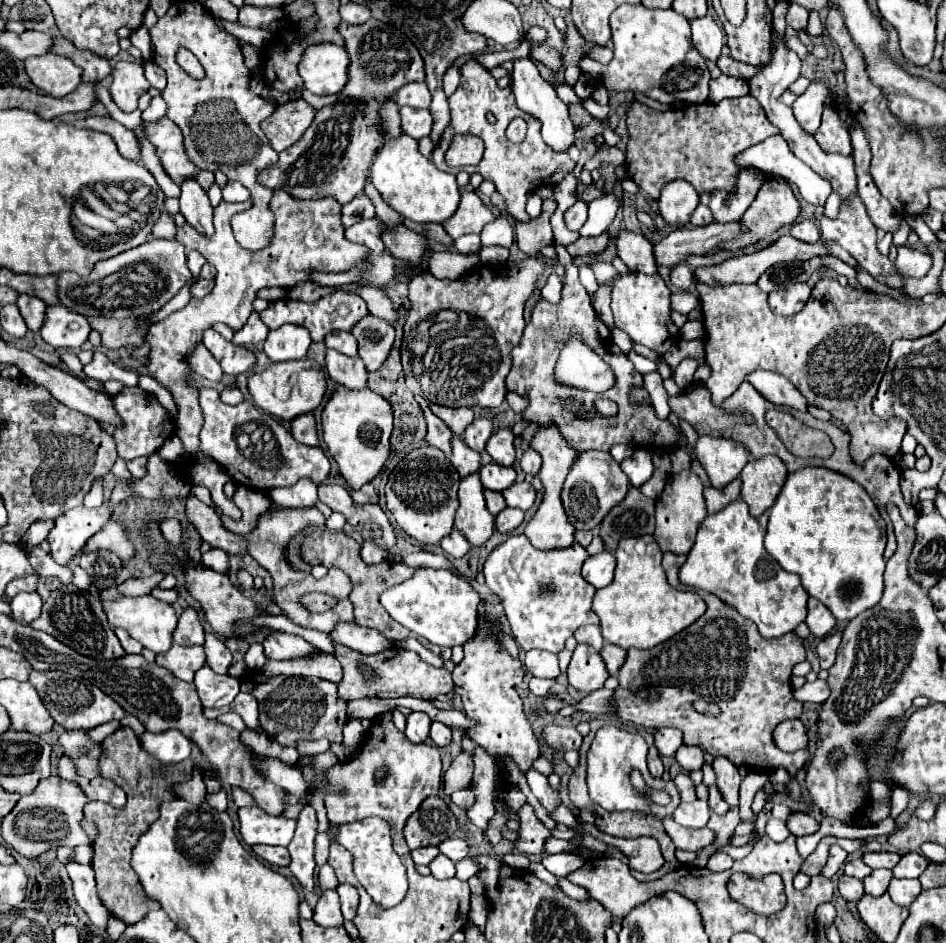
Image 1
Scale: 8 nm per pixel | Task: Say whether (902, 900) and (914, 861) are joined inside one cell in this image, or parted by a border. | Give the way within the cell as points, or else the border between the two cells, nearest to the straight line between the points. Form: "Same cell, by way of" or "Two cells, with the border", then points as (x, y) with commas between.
Two cells, with the border (894, 877), (898, 879), (919, 879)

